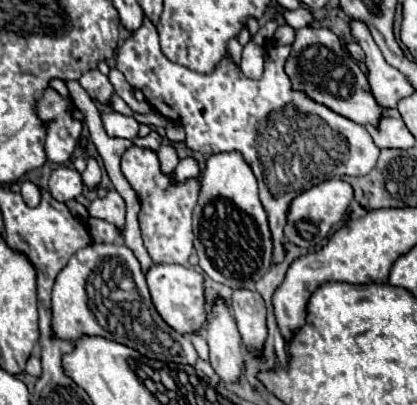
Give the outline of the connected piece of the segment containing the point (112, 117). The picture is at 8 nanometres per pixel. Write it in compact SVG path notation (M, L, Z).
M111 111L101 116L105 131L109 136L116 138L126 138L132 140L138 134L138 122L132 116L122 116Z

